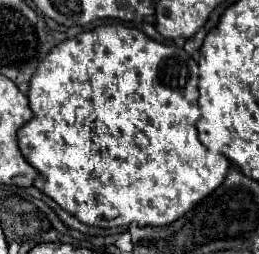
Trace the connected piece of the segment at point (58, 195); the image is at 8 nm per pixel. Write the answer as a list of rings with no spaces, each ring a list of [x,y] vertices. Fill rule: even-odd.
[[[120,23],[112,25],[100,25],[92,31],[80,33],[60,45],[56,45],[46,59],[38,65],[32,81],[30,81],[30,109],[32,109],[32,119],[18,131],[18,145],[26,161],[40,171],[40,177],[34,181],[34,185],[54,199],[64,211],[72,213],[86,225],[96,225],[96,227],[126,227],[130,223],[142,225],[142,227],[156,227],[156,225],[170,225],[174,219],[180,219],[194,203],[200,203],[226,179],[226,171],[230,171],[230,161],[224,155],[214,155],[210,153],[198,139],[196,133],[196,109],[198,109],[198,63],[182,49],[176,45],[164,45],[154,39],[150,39],[146,33],[140,29],[130,29]]]

